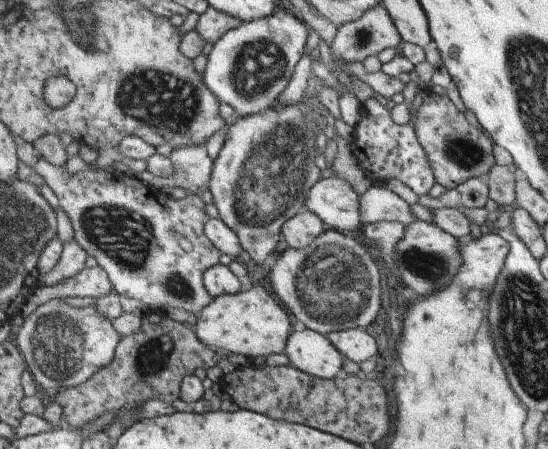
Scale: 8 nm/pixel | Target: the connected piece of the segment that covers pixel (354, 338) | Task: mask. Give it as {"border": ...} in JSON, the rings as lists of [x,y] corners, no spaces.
{"border":[[[349,328],[331,332],[327,339],[344,355],[356,364],[368,361],[378,353],[376,339],[364,329]]]}

